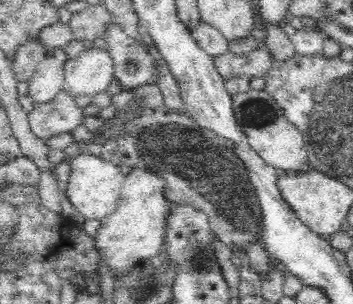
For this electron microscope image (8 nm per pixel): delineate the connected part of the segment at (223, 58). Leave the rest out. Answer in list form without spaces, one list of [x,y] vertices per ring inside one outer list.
[[[266,44],[247,54],[231,53],[213,56],[217,72],[225,79],[241,77],[262,77],[271,69],[274,59],[268,51]]]

